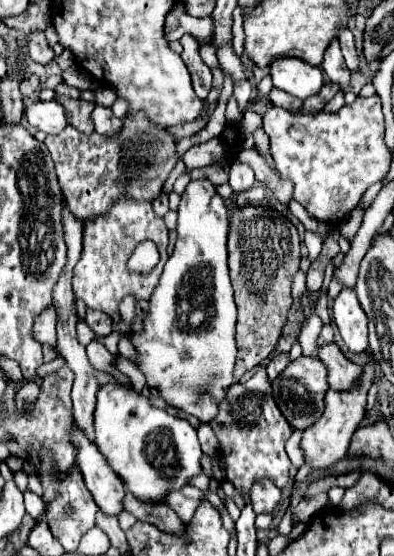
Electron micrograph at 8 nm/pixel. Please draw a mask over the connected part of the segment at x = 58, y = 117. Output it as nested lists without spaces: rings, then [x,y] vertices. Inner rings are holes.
[[[48,101],[48,103],[34,103],[30,107],[26,107],[24,111],[26,121],[34,127],[40,129],[44,133],[60,133],[66,125],[68,125],[68,117],[64,107],[58,101]]]

